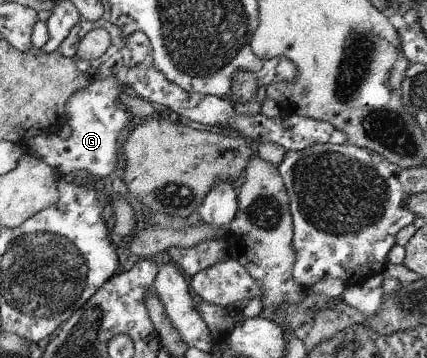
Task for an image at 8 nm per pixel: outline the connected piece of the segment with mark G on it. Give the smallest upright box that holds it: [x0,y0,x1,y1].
[29,76,132,177]

